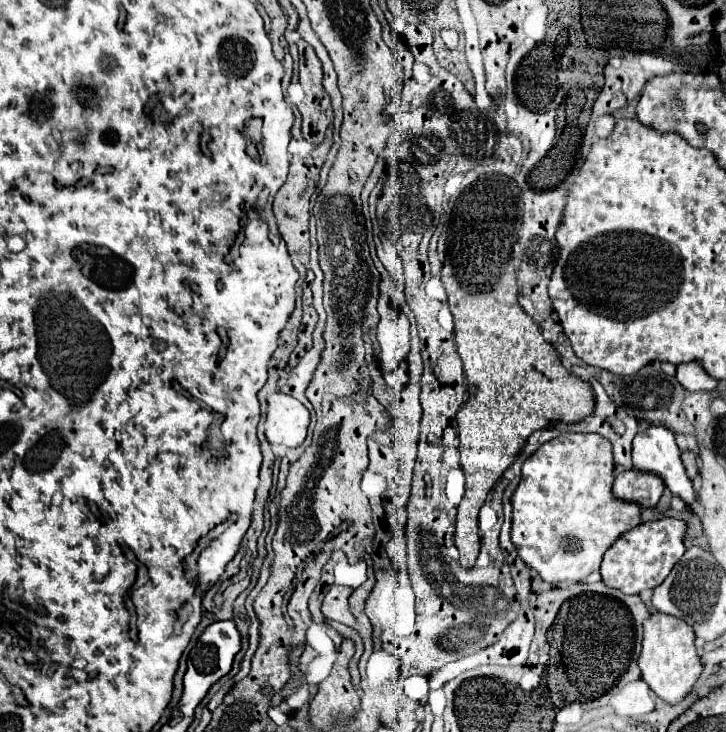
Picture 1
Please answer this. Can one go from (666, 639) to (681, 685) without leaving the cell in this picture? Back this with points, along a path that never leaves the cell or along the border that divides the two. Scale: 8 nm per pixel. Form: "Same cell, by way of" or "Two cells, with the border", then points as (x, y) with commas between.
Same cell, by way of (679, 662)

